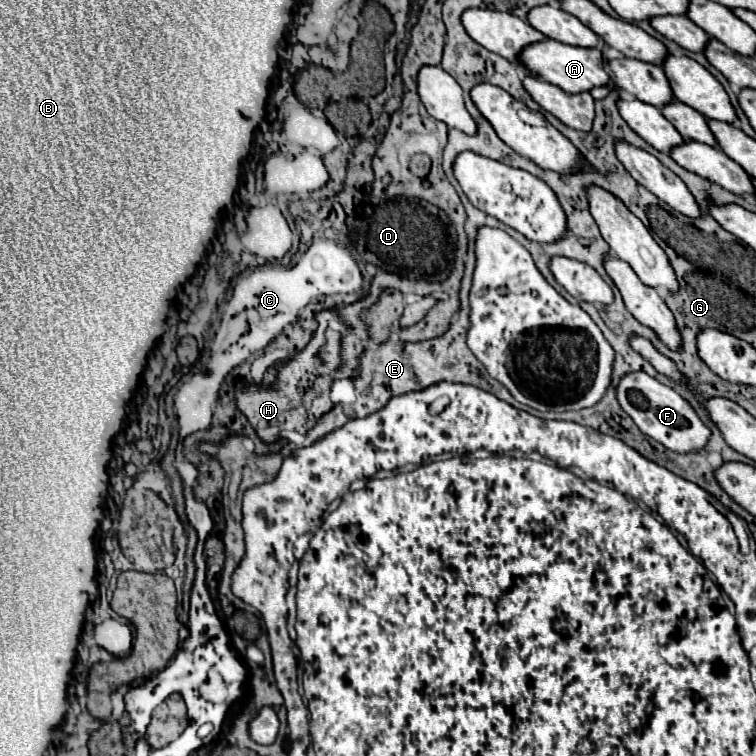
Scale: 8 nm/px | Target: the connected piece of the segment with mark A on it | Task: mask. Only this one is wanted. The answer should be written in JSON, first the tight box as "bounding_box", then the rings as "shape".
{"bounding_box":[522,40,610,94],"shape":[[[542,40],[538,44],[530,44],[522,52],[522,62],[528,70],[544,78],[546,82],[562,88],[568,94],[580,94],[580,92],[590,92],[594,86],[606,86],[610,82],[608,72],[604,70],[602,54],[598,48],[578,48],[578,46],[568,46],[556,40]]]}

